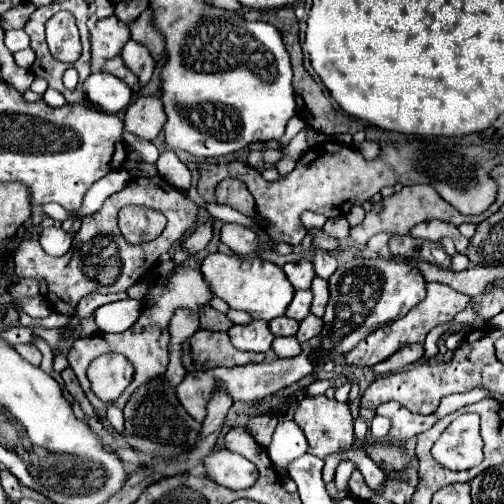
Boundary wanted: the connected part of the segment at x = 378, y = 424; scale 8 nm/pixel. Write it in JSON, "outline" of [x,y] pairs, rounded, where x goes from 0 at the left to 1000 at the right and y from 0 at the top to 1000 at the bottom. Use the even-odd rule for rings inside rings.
{"outline":[[[744,825],[744,829],[736,833],[736,865],[740,865],[740,869],[748,869],[748,873],[760,873],[760,869],[768,865],[772,849],[776,849],[776,837],[772,837],[768,829]]]}

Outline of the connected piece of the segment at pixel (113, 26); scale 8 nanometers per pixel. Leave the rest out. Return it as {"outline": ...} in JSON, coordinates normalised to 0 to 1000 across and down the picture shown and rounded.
{"outline":[[[228,32],[196,40],[181,60],[181,139],[192,143],[208,119],[236,111],[256,75],[256,52]]]}

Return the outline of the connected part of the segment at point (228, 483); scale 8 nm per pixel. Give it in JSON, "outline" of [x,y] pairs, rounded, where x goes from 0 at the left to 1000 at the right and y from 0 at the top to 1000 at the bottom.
{"outline":[[[454,893],[419,897],[403,909],[403,925],[423,956],[458,972],[494,968],[514,948],[514,933],[506,929],[502,917]]]}

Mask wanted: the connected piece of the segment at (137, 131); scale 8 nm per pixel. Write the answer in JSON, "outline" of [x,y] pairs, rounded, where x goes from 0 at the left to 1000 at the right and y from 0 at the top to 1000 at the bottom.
{"outline":[[[315,187],[276,190],[264,206],[256,206],[244,242],[248,258],[268,266],[276,278],[304,282],[331,242]]]}

